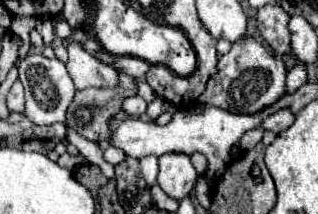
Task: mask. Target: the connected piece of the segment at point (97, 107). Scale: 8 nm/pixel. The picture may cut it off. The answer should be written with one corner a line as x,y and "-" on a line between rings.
120,72
120,84
114,86
114,88
86,88
86,90
76,92
72,104
68,106
68,114
66,114
68,126
72,126
78,134
82,134
84,138
88,138
92,142
100,140
100,144
104,148
104,140
110,134
110,128
108,128
110,118
114,118
122,110
124,98
138,94
136,84
138,84
138,80
134,76
130,76
126,72

